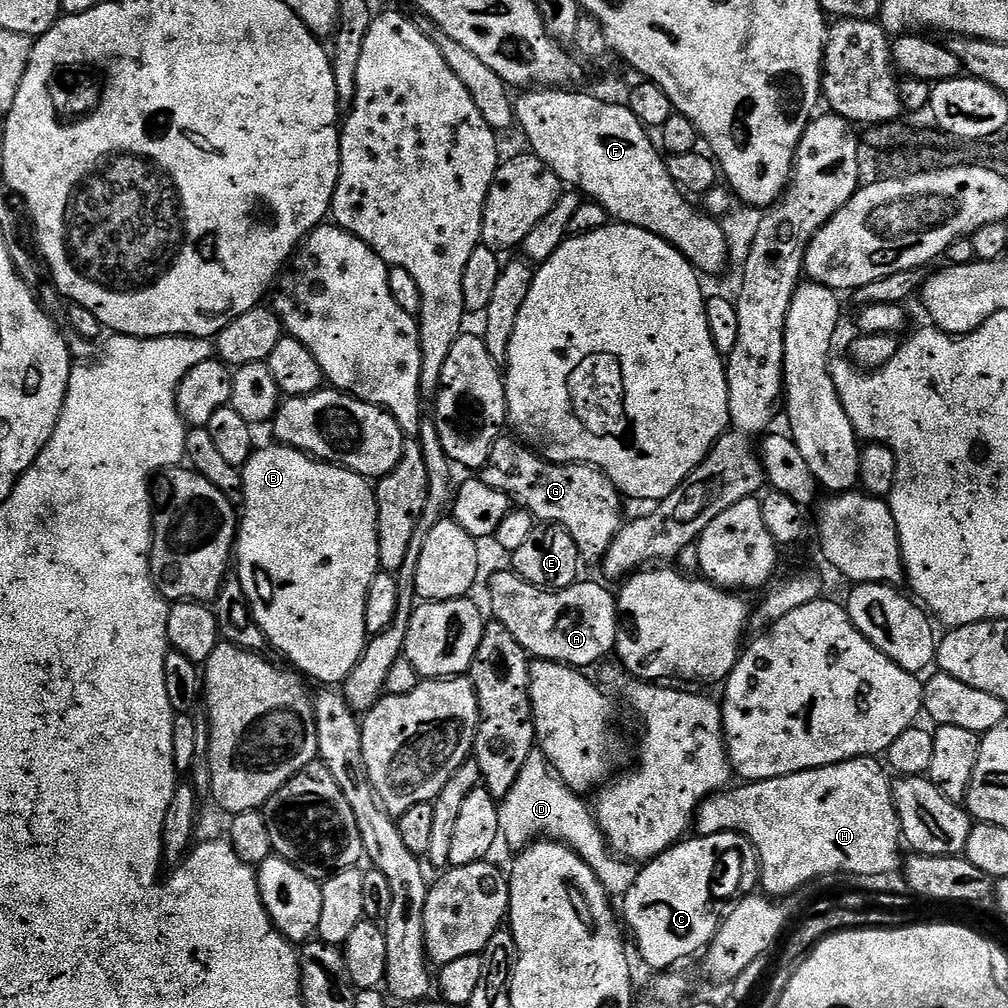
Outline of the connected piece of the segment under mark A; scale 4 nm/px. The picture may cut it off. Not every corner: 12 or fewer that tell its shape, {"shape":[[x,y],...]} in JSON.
{"shape":[[488,580],[495,623],[529,657],[588,670],[616,647],[616,596]]}

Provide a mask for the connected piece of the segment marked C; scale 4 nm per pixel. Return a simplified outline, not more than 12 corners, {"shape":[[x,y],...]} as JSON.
{"shape":[[739,832],[647,861],[623,923],[655,970],[703,953],[758,888]]}

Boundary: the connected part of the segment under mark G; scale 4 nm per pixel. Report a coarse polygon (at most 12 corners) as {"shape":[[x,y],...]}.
{"shape":[[519,439],[482,469],[537,521],[603,561],[626,523],[593,465],[554,464]]}

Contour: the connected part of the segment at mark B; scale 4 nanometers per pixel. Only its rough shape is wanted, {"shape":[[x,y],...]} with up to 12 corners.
{"shape":[[242,469],[234,572],[309,681],[343,685],[381,566],[365,477]]}

